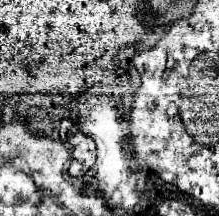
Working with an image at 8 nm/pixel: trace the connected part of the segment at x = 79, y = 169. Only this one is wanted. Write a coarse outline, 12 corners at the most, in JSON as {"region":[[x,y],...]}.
{"region":[[63,118],[59,135],[70,146],[70,176],[94,164],[94,140]]}

